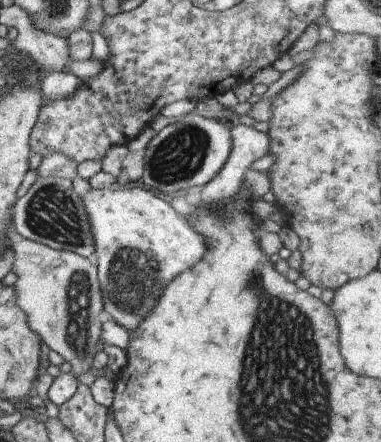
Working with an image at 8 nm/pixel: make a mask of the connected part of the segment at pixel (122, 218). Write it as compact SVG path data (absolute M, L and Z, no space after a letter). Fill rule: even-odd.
M115 185L106 189L88 190L82 194L82 206L86 212L86 220L90 226L92 242L94 242L94 263L97 266L97 280L101 295L103 317L109 318L117 325L124 328L128 334L136 330L138 322L146 312L150 312L154 300L158 298L158 284L164 288L164 284L174 278L178 272L190 268L200 260L202 254L206 254L206 240L188 224L188 220L182 214L176 212L168 202L160 200L151 194L151 191L144 188L120 188ZM146 266L150 266L150 276L144 276Z

